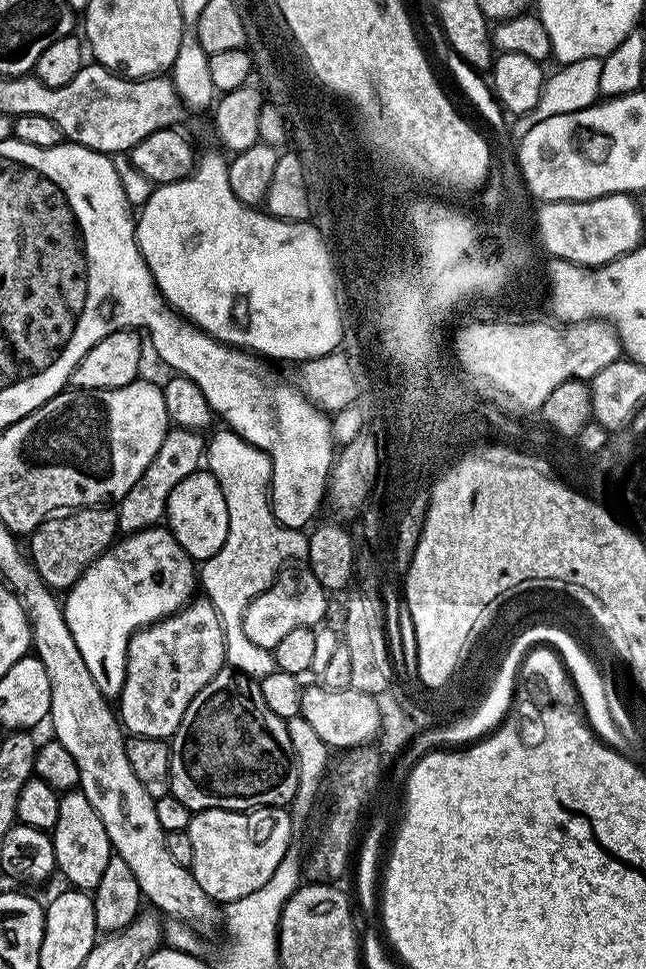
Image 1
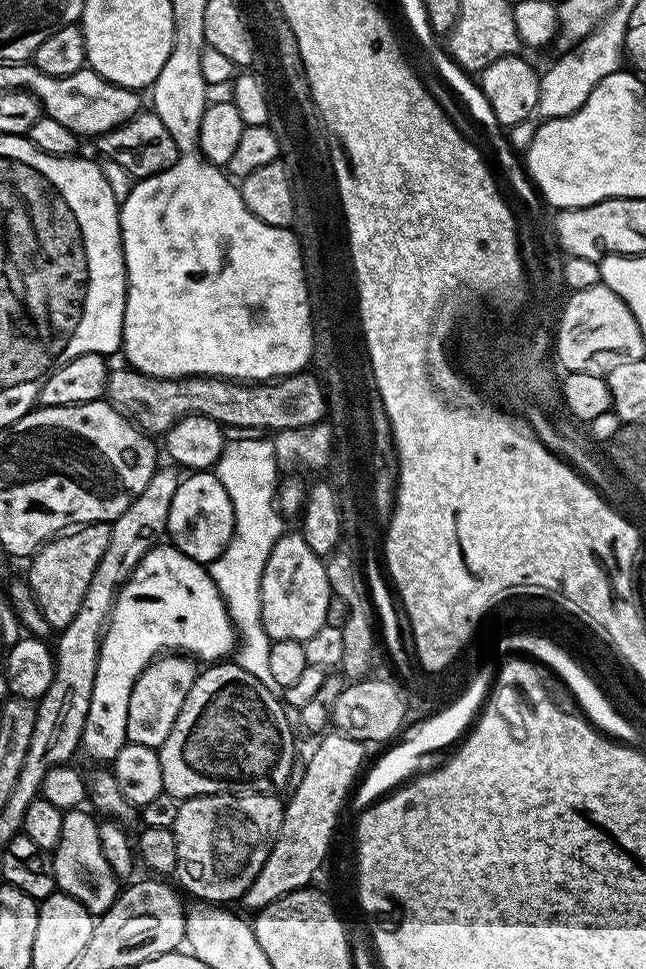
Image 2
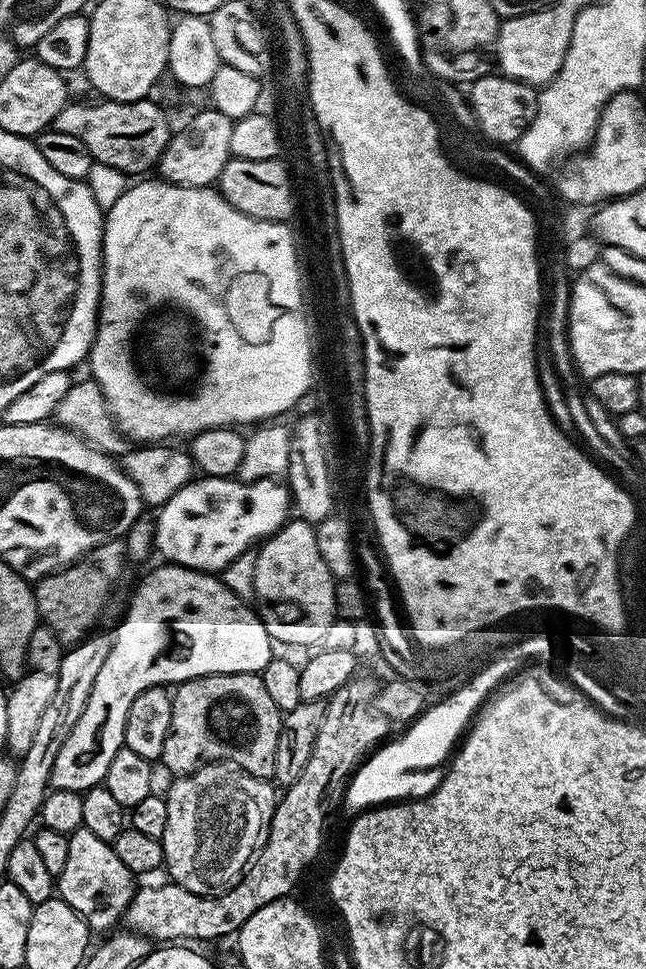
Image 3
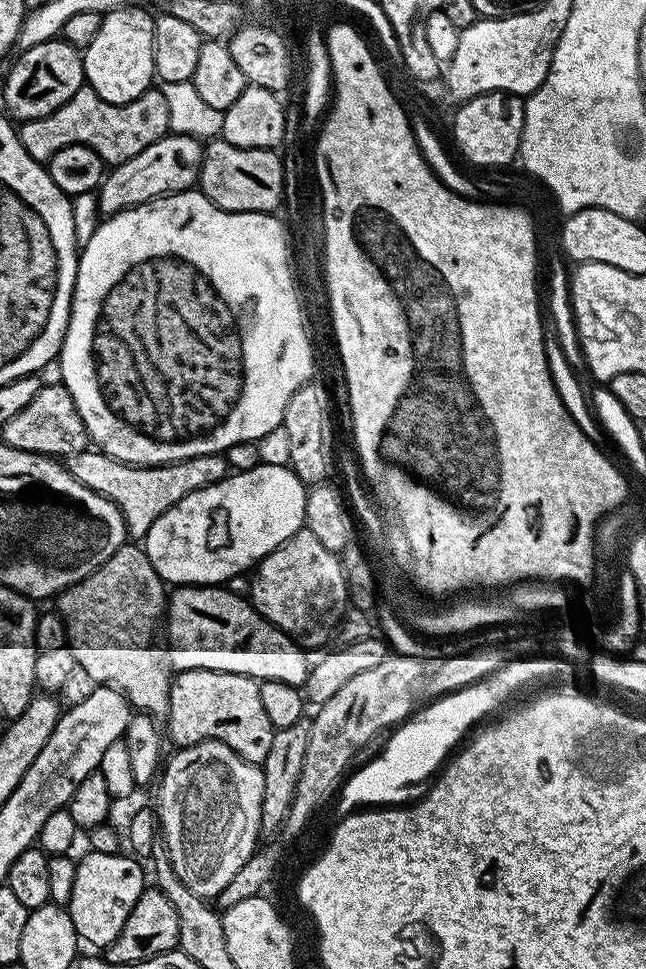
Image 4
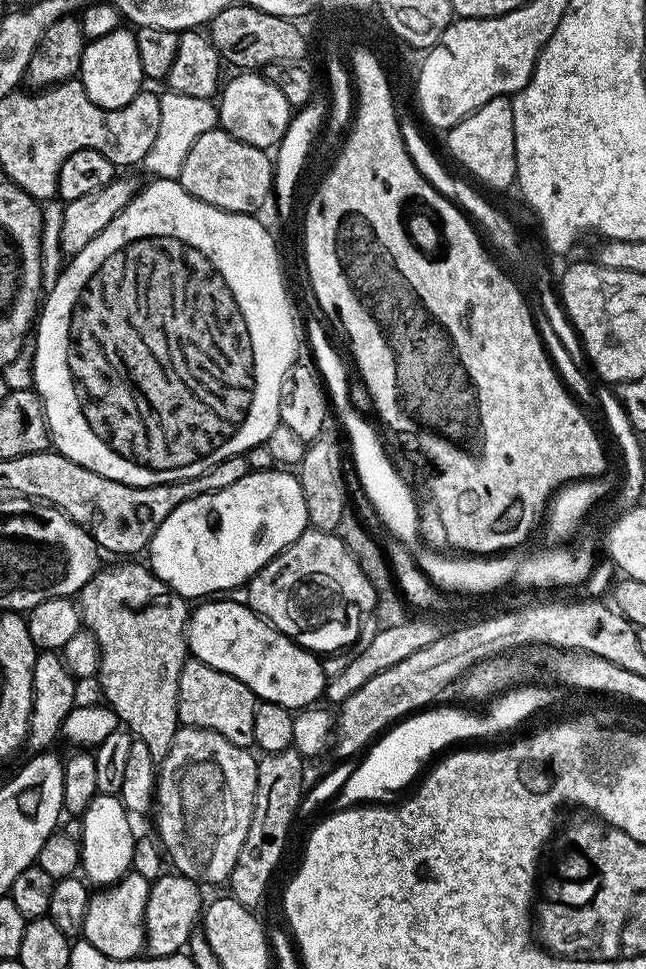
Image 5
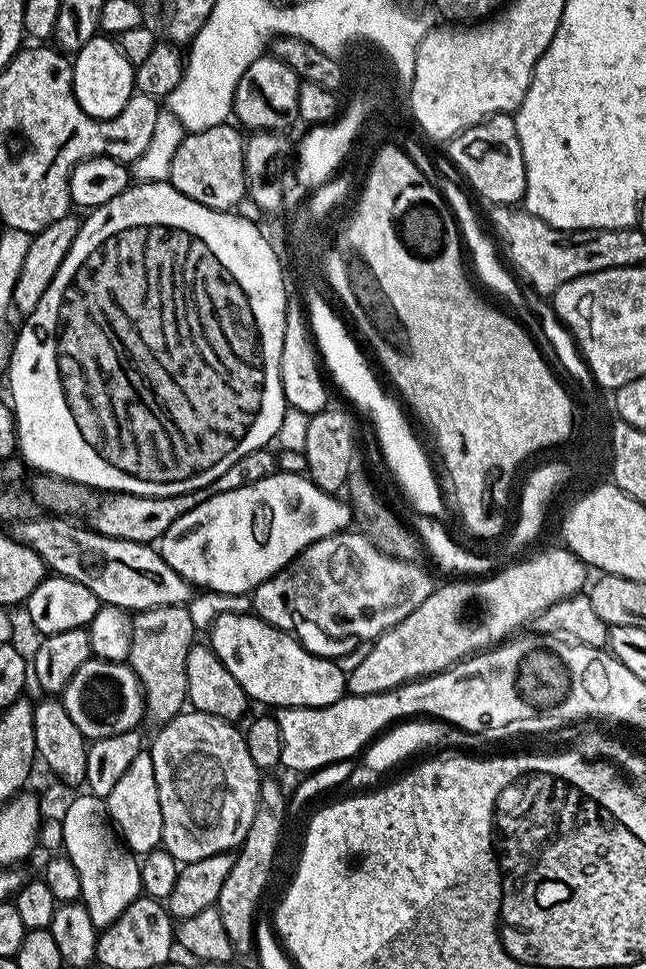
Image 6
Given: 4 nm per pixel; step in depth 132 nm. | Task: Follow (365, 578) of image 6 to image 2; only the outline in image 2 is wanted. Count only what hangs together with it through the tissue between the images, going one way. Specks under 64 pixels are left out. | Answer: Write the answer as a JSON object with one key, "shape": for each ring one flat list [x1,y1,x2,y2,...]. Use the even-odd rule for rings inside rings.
{"shape":[[289,531,270,550,266,570,262,570,262,623,266,634,273,640,299,640,305,642,326,625,326,610,332,601,332,587,326,578,325,561,310,546,306,546,299,531]]}

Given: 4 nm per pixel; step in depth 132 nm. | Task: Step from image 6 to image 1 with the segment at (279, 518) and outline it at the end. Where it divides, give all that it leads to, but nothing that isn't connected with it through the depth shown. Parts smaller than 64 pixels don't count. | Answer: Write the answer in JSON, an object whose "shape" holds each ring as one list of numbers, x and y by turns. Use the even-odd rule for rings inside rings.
{"shape":[[201,470,182,478,178,486,168,499,168,514,166,517,167,527,172,537,179,542,182,550,191,556,193,561,203,562,209,560,226,542,226,530,230,530,230,514,226,510,226,498,222,494,222,486,212,473]]}

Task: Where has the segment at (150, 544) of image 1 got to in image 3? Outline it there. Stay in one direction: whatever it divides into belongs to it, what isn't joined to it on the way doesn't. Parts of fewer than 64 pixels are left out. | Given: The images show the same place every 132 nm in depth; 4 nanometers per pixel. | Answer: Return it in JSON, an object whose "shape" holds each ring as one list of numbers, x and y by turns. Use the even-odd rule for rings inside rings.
{"shape":[[161,563,161,568,156,568,140,585,136,588,136,593,132,596,132,601,128,604,128,613,124,616,124,621,116,628,116,636,111,637,112,649,110,654,106,654,106,662,102,662,102,670,98,670,98,678,94,678,94,690,90,690,90,698,86,702,86,710,82,710,82,718,78,718,70,738,62,742,62,751,58,754,58,759,54,761,52,771,51,787,55,790,70,790,71,792,85,793,90,788,103,785,106,770,110,770,110,762,114,762,114,754,124,747,124,731,126,730,126,714,130,714,130,706,138,694,147,688,158,688,161,686,175,686,184,684,188,680,193,680,199,676,221,676,222,674,234,674,235,672,263,672,271,660,274,659,274,641,272,635,266,630,266,626,260,620,255,611,248,609,249,605,234,595,223,582,219,575,206,572,197,572,194,568,184,568,181,564]]}

